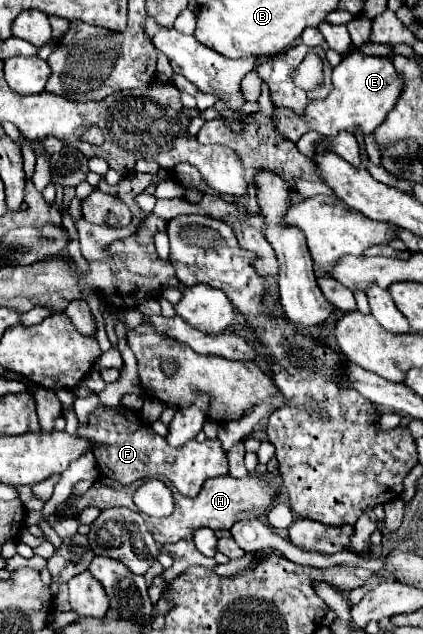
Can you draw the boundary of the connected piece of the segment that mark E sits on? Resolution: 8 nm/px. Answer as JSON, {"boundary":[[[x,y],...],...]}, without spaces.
{"boundary":[[[360,50],[348,52],[342,62],[332,70],[332,90],[324,100],[312,100],[304,114],[296,114],[292,108],[278,108],[274,106],[274,128],[286,140],[298,142],[302,134],[316,130],[326,138],[334,138],[338,132],[346,130],[350,134],[362,132],[364,136],[372,134],[376,126],[380,126],[386,114],[394,108],[398,94],[402,90],[404,80],[396,74],[390,58],[370,56]]]}

